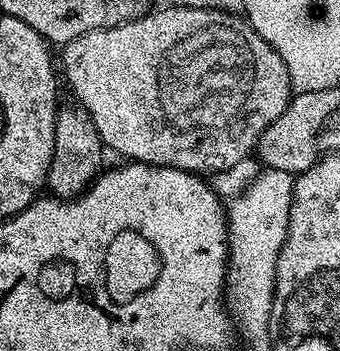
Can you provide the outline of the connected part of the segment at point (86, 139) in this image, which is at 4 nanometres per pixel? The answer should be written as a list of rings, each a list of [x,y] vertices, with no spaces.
[[[64,104],[55,115],[55,146],[47,172],[46,188],[60,199],[79,197],[82,193],[86,193],[104,168],[105,146],[93,119],[83,110],[82,105],[70,104]]]

